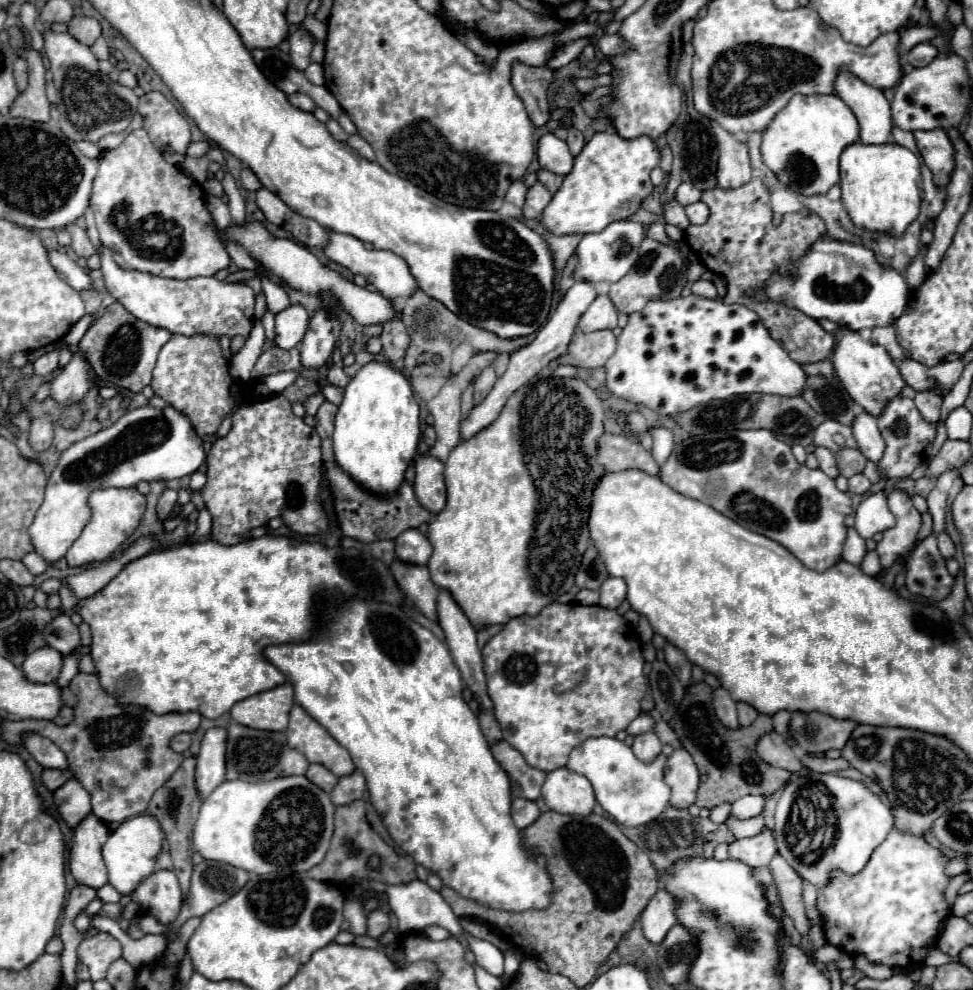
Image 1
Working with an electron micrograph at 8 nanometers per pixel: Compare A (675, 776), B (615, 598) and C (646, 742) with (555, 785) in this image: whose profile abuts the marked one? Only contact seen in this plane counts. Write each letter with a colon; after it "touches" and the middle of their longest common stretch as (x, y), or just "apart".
A: apart
B: apart
C: apart

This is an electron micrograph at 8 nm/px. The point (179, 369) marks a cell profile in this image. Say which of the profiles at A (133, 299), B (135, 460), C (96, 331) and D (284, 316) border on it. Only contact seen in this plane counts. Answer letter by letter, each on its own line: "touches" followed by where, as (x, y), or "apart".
A: touches (195, 333)
B: touches (187, 418)
C: touches (156, 359)
D: apart

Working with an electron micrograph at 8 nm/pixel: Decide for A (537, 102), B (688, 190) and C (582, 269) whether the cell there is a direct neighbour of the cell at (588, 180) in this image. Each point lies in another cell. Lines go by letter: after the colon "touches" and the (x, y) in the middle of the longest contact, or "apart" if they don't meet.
A: apart
B: apart
C: touches (606, 226)

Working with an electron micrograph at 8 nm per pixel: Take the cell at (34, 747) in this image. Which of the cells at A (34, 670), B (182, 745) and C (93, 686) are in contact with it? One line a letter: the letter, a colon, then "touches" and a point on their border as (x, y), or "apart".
A: apart
B: apart
C: touches (48, 739)

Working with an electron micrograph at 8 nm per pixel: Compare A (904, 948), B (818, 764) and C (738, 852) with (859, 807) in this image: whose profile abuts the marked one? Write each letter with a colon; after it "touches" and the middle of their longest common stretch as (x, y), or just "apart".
A: touches (862, 868)
B: touches (828, 772)
C: touches (775, 839)

